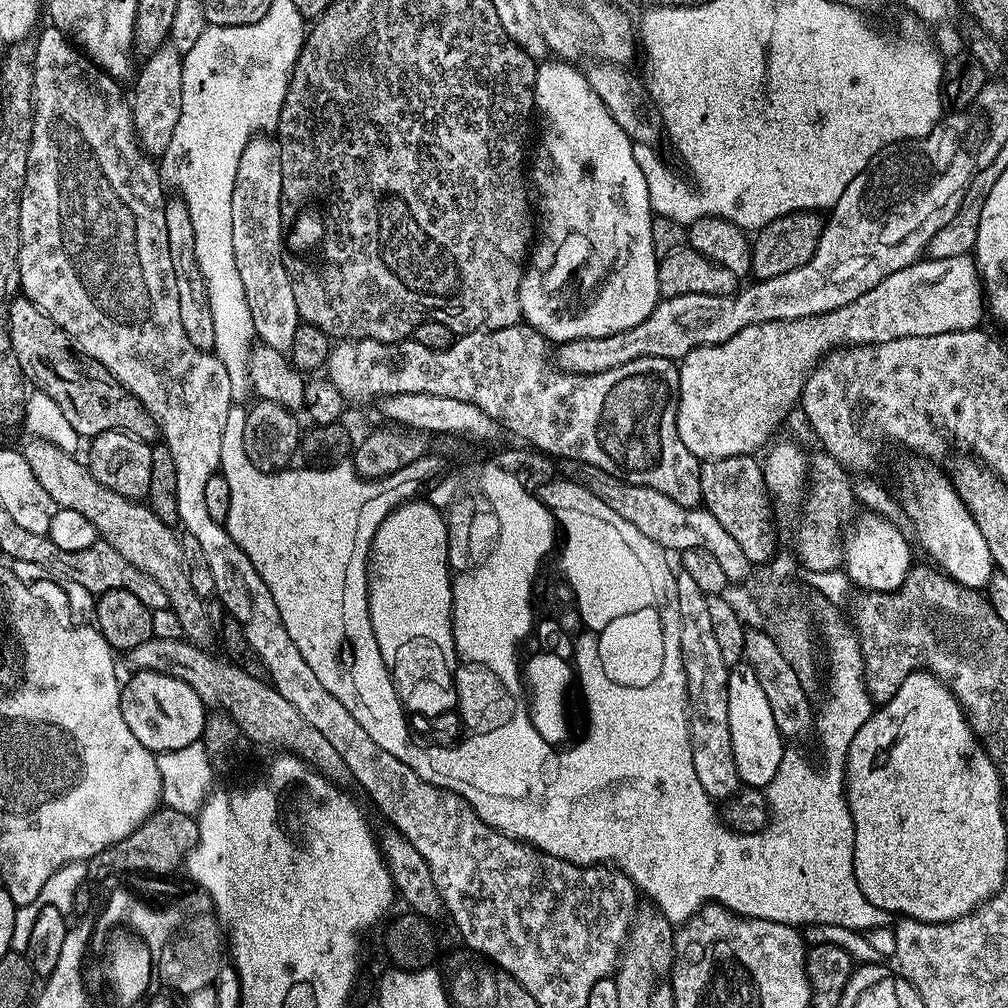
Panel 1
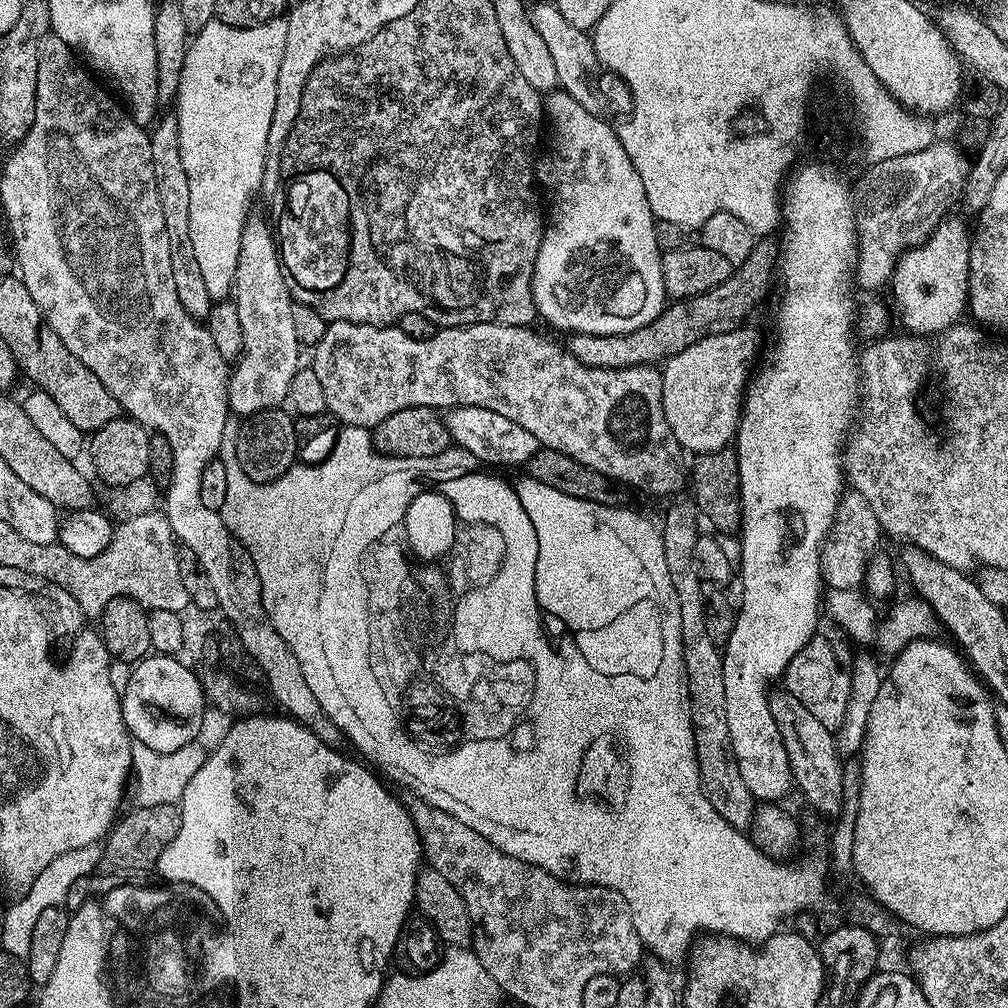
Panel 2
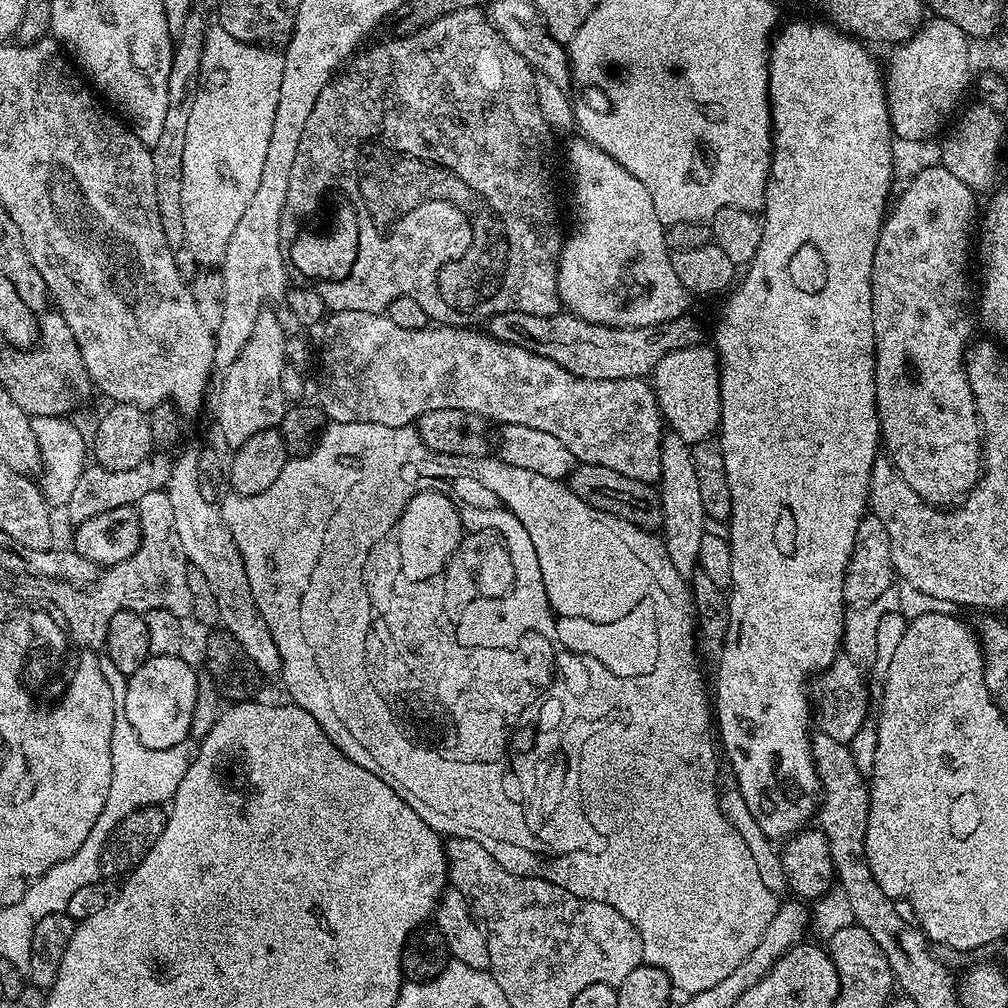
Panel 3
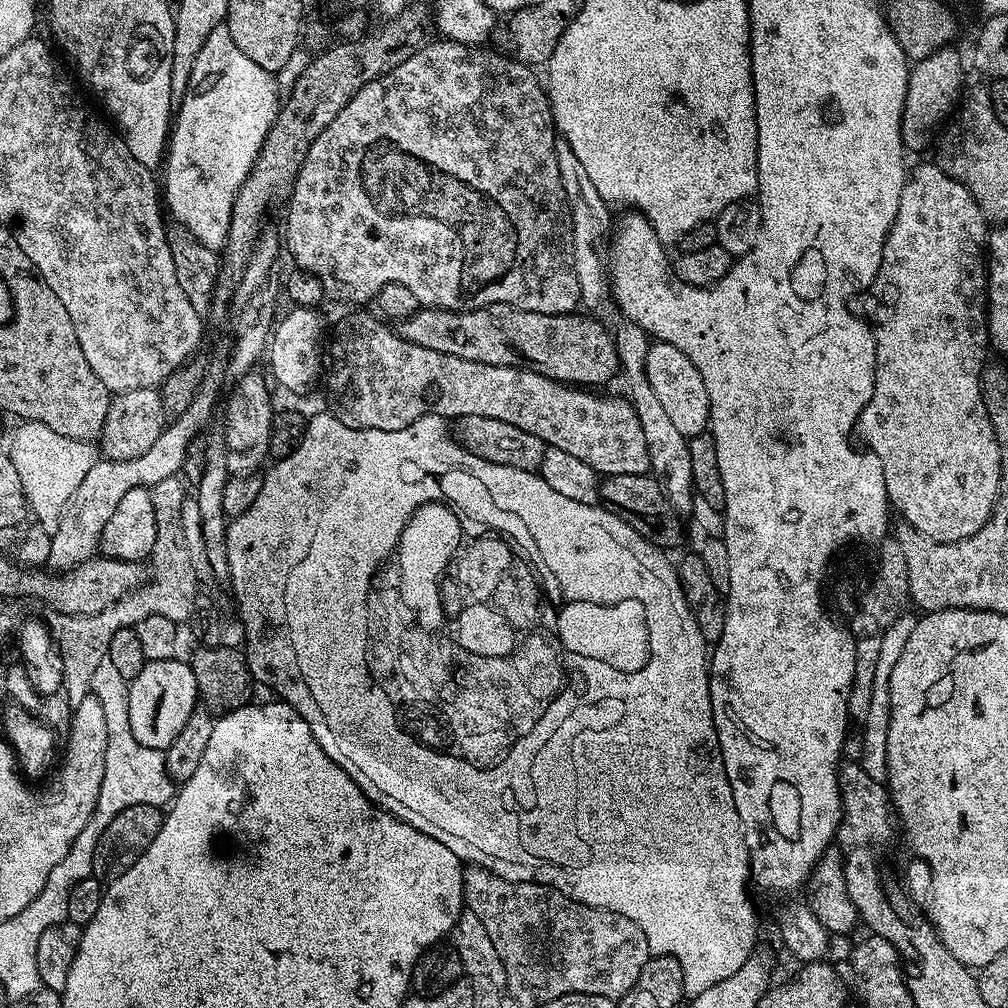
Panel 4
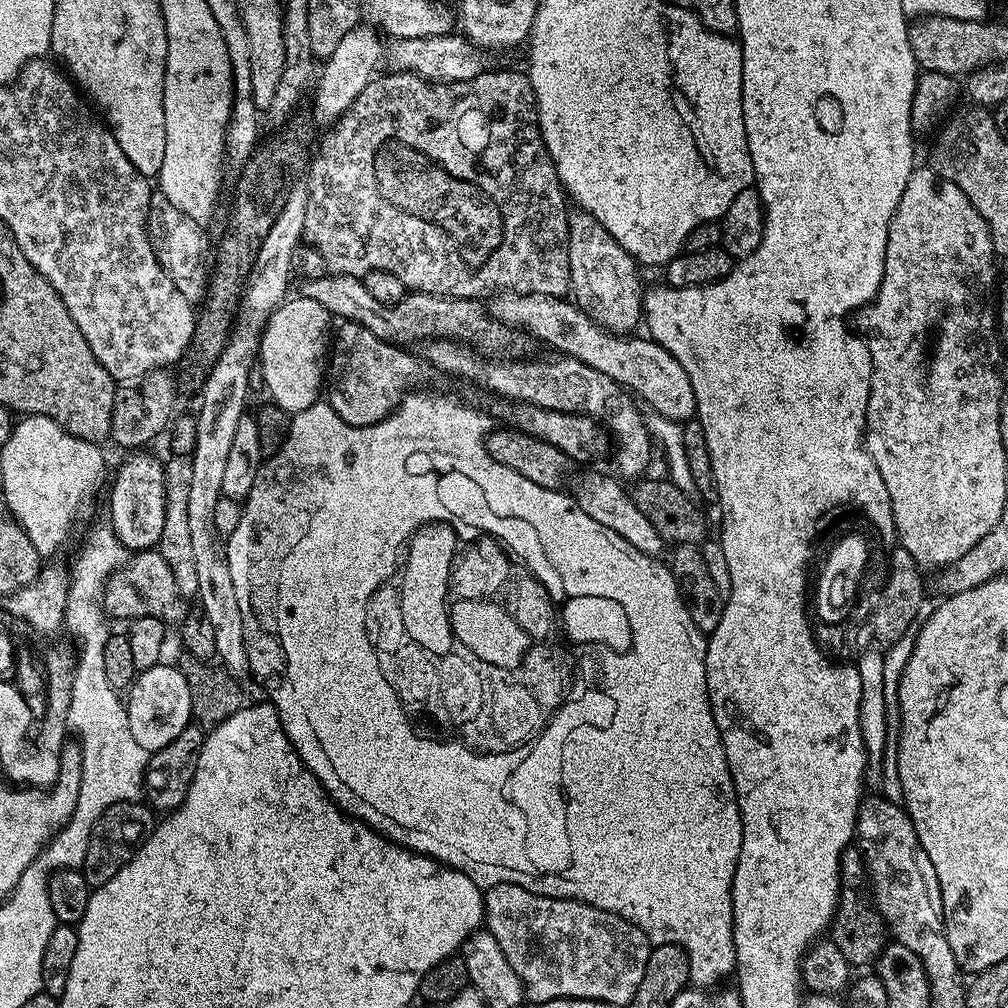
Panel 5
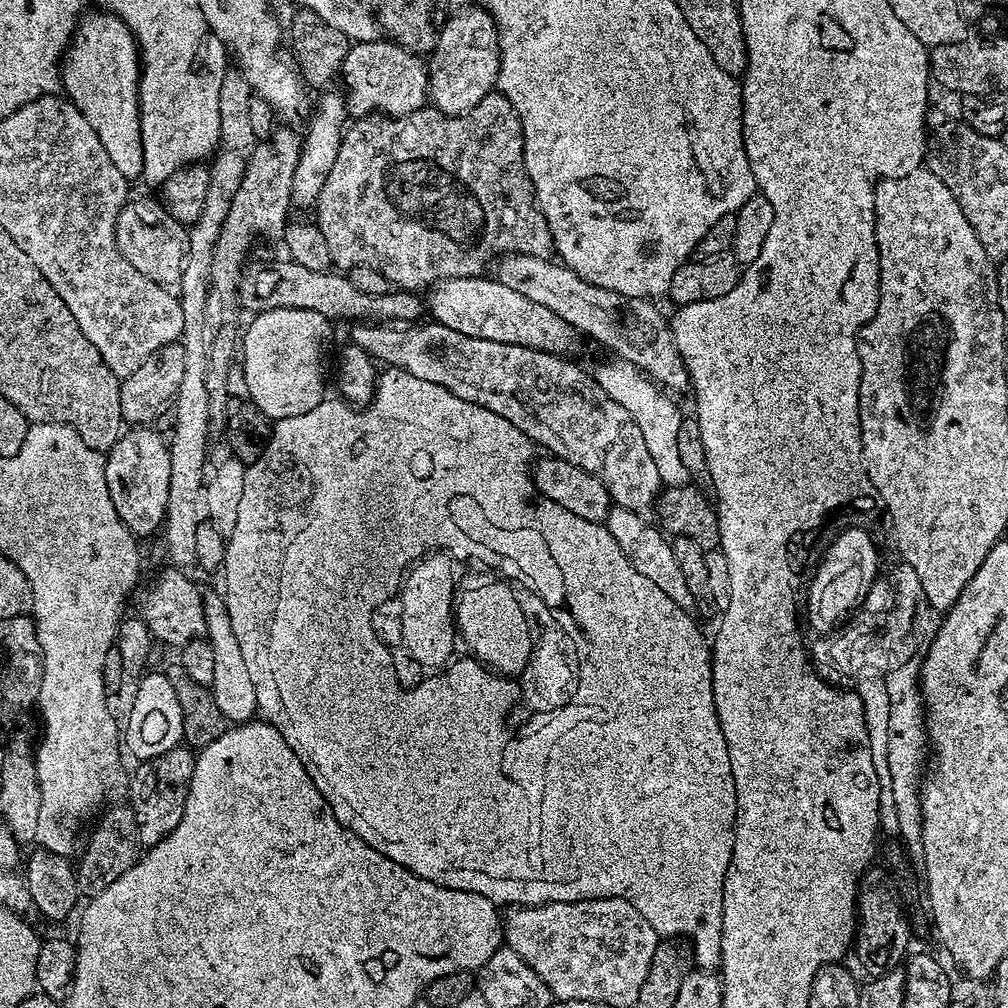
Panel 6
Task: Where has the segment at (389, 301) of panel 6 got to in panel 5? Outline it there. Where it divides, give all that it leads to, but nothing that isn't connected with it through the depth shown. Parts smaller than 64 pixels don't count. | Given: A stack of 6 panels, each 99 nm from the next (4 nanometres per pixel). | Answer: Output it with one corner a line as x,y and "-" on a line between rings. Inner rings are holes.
339,274
304,280
301,285
298,289
299,295
318,302
318,306
322,306
341,321
349,320
366,326
370,334
387,340
389,344
412,346
408,344
419,345
430,340
454,340
467,344
485,358
524,358
529,355
528,333
509,328
508,325
499,323
487,315
484,317
480,313
481,303
477,299
454,300
451,296
409,291
397,304
383,304
371,296
370,290
366,290
361,277

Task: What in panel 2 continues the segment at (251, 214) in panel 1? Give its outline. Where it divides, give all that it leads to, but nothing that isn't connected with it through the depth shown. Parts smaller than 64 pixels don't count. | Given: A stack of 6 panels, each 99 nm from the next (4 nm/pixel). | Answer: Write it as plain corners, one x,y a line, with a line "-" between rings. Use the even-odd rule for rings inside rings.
254,218
245,223
240,234
234,301
242,328
242,351
228,377
228,407
235,415
237,412
240,418
247,418
262,410
281,407
289,399
291,379
302,364
300,361
302,346
298,342
298,334
294,334
294,317
290,315
294,301
286,286
284,265
280,263
278,240
271,227
267,228
266,225
259,224

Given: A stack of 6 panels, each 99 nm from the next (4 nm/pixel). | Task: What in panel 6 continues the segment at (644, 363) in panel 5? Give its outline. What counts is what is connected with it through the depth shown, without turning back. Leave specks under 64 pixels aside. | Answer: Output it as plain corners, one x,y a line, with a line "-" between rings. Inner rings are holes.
487,275
439,280
427,293
426,308
430,316
432,312
431,319
435,323
450,326
450,330
458,330
458,334
466,334
470,338
486,338
490,342
517,344
557,354
572,354
576,348
576,339
578,339
576,329
567,324
558,314
554,314
554,310
548,310
546,306
532,302
530,298
526,298
526,294
518,294
518,290
510,290
510,286

